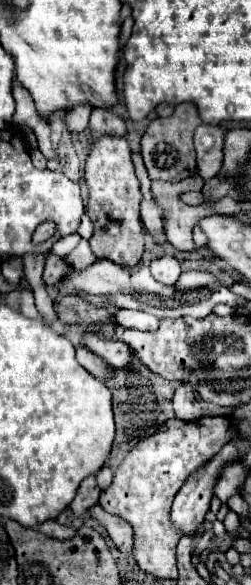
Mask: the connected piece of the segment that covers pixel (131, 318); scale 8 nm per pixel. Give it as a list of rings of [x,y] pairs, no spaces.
[[[120,309],[114,315],[114,321],[126,329],[138,329],[138,331],[148,331],[148,333],[154,333],[160,327],[158,317],[150,313],[142,313],[142,311],[130,311],[130,309]]]

